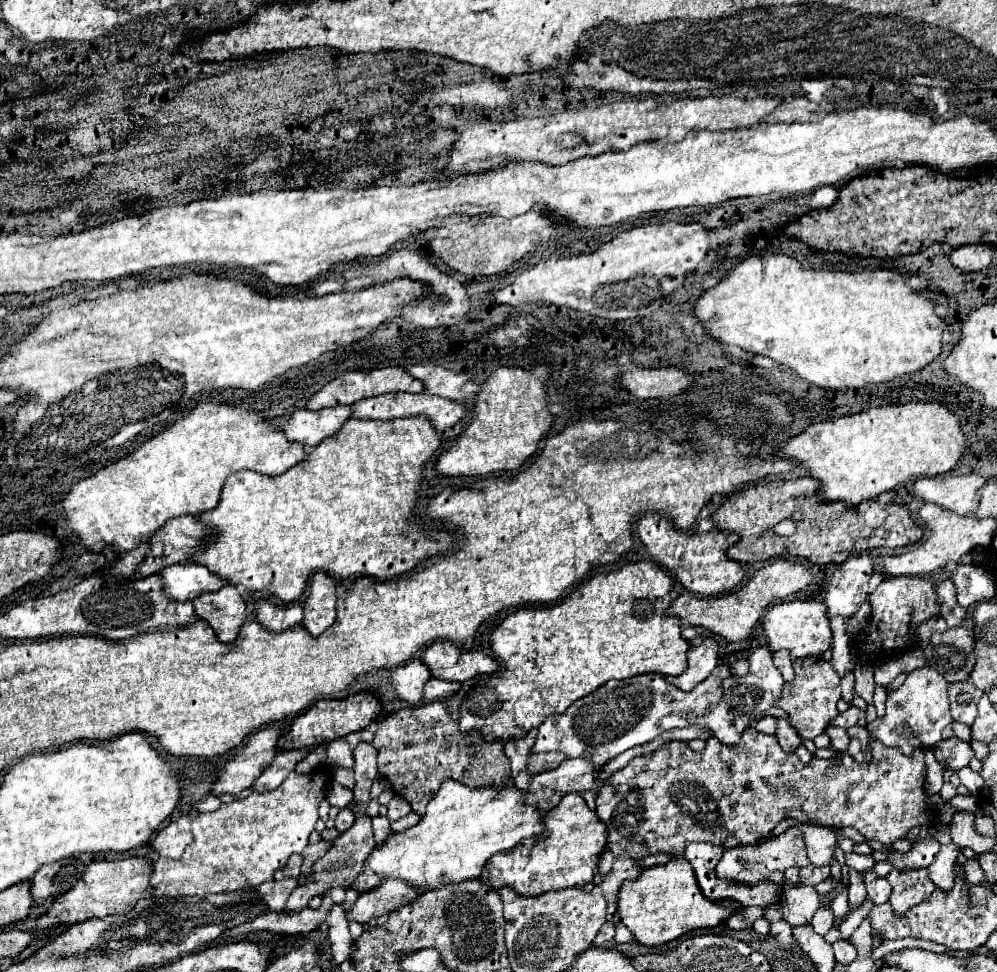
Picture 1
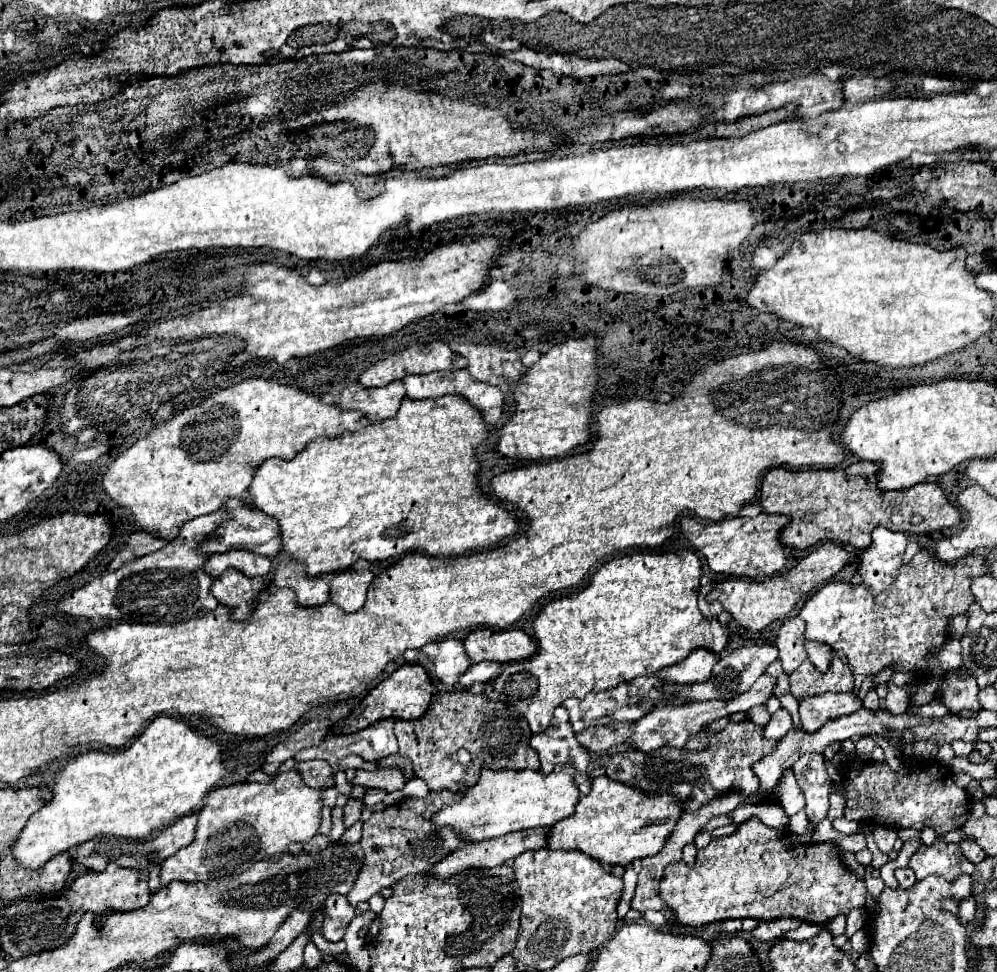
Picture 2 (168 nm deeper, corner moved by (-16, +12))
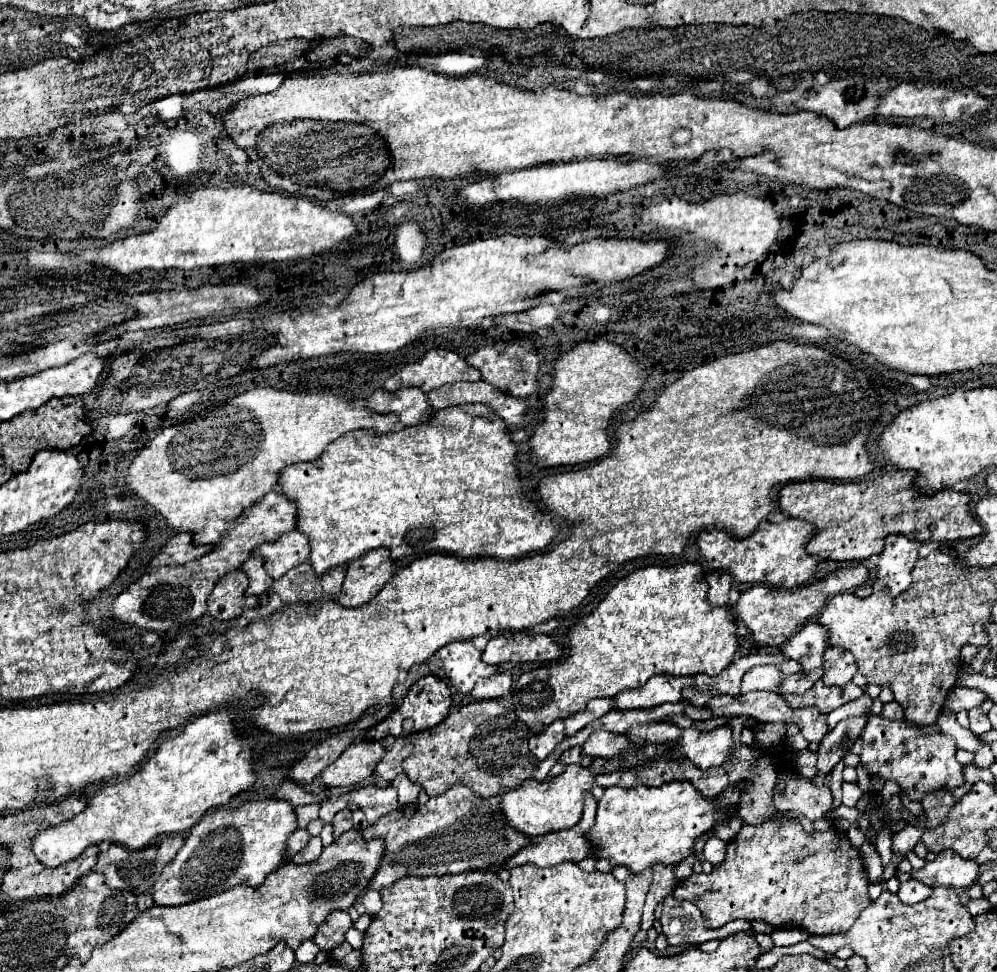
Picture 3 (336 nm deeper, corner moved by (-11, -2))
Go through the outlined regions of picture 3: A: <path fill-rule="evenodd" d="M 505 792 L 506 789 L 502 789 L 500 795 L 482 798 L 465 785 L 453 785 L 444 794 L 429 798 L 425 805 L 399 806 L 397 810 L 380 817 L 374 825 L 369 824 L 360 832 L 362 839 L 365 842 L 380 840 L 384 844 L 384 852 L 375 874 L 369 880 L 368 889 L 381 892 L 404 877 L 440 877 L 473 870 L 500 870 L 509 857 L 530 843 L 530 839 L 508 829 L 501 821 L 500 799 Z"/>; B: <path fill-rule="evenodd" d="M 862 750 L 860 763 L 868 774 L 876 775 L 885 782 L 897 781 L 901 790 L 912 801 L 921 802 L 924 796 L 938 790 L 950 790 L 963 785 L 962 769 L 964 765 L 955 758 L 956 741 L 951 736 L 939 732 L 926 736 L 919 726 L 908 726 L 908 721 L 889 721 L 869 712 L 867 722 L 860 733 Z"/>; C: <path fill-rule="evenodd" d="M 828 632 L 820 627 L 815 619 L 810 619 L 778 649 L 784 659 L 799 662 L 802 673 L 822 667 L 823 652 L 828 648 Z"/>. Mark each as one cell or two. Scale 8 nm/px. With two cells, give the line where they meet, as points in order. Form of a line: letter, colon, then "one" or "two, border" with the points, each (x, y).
A: one
B: one
C: one

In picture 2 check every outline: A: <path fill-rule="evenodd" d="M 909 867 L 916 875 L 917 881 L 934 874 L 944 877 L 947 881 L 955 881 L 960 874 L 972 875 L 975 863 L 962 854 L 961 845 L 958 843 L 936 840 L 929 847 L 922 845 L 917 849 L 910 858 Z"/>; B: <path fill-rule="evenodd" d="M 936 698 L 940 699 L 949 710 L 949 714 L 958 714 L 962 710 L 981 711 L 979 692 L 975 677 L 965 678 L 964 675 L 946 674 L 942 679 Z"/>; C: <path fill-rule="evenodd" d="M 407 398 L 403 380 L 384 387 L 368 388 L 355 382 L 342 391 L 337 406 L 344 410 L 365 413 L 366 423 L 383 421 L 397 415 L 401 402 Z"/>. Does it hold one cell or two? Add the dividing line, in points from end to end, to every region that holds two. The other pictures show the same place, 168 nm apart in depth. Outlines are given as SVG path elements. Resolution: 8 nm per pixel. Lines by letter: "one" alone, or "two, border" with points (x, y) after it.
A: one
B: one
C: one

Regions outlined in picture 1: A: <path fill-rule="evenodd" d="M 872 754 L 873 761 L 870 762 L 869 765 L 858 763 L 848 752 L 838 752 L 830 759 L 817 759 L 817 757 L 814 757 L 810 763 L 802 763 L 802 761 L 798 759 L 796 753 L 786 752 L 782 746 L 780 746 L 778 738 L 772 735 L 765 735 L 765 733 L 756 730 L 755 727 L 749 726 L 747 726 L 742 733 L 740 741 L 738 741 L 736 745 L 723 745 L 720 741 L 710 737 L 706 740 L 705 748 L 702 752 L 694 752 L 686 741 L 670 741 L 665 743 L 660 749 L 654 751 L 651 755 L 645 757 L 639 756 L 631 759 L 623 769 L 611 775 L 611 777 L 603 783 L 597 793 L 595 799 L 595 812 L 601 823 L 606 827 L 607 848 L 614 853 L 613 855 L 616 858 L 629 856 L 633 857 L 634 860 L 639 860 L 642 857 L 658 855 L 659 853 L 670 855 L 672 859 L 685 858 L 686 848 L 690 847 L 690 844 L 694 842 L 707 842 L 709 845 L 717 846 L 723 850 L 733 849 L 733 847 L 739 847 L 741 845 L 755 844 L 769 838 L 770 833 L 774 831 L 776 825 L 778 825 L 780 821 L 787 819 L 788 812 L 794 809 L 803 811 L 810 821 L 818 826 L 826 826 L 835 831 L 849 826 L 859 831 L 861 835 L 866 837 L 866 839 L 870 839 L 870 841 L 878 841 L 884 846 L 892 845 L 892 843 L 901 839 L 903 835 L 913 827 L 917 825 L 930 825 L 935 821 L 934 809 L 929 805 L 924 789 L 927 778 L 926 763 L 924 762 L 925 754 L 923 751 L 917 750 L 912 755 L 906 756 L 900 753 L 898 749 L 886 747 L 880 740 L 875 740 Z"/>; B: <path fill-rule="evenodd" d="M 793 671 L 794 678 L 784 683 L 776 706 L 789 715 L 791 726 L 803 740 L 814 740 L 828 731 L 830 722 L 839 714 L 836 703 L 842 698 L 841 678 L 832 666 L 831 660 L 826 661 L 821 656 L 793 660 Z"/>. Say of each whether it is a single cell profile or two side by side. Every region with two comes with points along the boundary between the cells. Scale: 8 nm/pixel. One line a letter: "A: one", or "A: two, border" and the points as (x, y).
A: one
B: one

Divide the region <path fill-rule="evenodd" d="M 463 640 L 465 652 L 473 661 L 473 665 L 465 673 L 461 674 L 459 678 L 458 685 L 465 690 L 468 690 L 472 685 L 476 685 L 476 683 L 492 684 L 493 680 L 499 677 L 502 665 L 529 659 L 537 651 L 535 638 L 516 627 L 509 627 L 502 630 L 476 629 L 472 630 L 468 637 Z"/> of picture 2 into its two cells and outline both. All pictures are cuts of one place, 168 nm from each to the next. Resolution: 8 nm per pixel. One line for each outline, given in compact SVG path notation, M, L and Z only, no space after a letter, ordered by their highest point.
M516 627L476 629L463 640L473 663L496 661L505 665L529 659L537 651L535 638Z
M481 661L473 663L465 673L461 674L458 685L462 689L468 690L476 683L492 684L493 680L499 677L502 670L502 664L496 661Z

